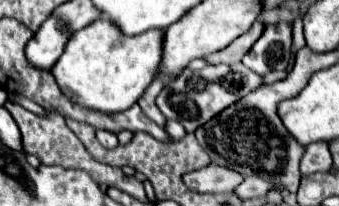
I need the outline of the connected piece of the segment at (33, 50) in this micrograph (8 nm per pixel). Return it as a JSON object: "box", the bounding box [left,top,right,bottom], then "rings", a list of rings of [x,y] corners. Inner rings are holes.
{"box":[25,16,69,70],"rings":[[[49,16],[25,46],[27,62],[37,70],[51,70],[65,48],[69,34],[61,32],[61,22]]]}

